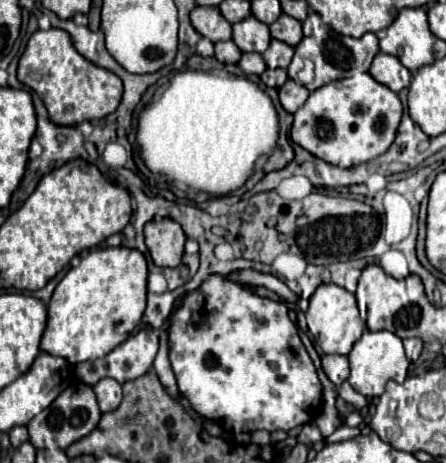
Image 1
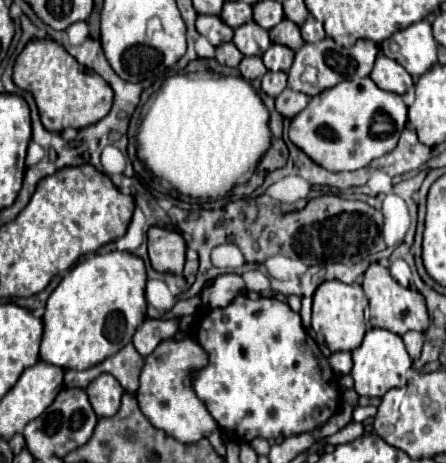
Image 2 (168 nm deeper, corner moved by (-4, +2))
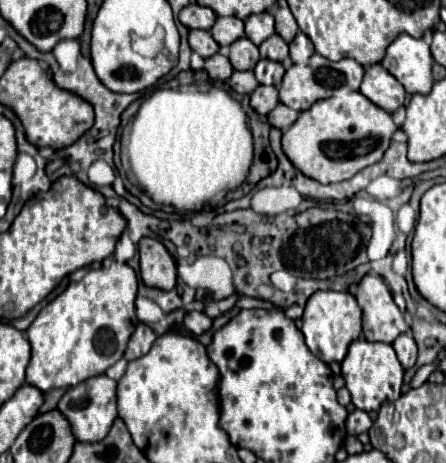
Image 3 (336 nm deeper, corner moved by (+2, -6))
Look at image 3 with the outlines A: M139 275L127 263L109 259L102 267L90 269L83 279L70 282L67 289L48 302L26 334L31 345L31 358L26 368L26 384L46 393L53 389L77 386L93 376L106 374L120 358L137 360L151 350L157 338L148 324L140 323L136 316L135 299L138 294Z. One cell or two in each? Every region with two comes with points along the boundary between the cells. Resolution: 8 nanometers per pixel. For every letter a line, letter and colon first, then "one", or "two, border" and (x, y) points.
A: two, border (140, 323), (129, 337), (123, 353), (124, 356)

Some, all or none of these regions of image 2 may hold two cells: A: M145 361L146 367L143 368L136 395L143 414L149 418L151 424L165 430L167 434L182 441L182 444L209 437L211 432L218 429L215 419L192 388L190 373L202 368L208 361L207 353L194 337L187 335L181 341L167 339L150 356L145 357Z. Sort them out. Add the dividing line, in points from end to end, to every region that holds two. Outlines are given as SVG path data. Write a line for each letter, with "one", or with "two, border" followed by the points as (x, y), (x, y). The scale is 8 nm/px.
A: one

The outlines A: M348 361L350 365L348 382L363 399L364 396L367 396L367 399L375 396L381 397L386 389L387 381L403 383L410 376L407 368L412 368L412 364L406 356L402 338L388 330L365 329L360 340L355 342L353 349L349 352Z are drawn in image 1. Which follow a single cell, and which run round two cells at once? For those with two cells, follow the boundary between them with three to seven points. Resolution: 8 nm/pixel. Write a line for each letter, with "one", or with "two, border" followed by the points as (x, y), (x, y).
A: one

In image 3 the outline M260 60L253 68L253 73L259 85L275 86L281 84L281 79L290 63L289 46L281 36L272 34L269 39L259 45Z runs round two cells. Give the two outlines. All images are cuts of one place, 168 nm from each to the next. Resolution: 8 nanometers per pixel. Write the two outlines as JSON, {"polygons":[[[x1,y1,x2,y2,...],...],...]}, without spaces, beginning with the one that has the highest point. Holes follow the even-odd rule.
{"polygons":[[[276,33,272,34,269,39,264,40,259,45,260,59,273,60,274,63,284,64,284,66,289,66,289,46,285,43,281,36]],[[260,59,252,72,259,85,278,87,286,69,287,66,284,64,274,63,273,60,269,59]]]}

